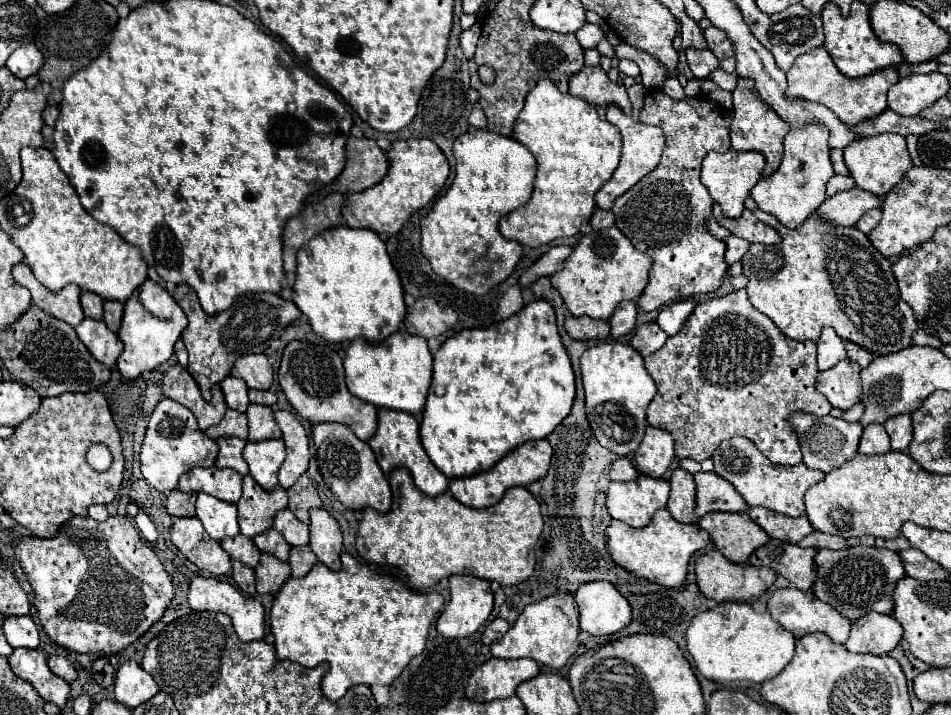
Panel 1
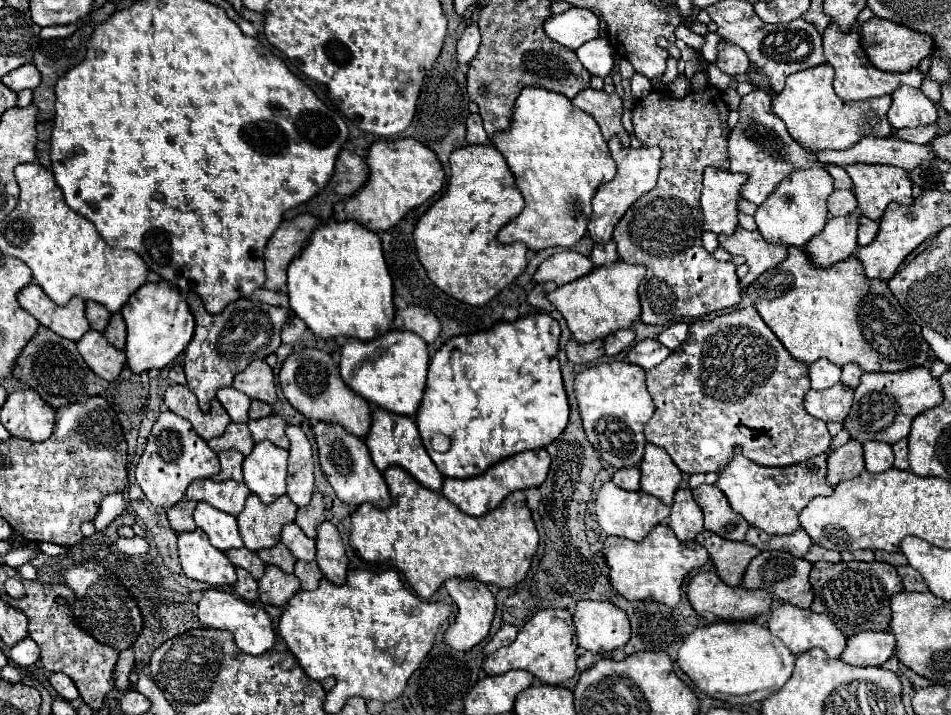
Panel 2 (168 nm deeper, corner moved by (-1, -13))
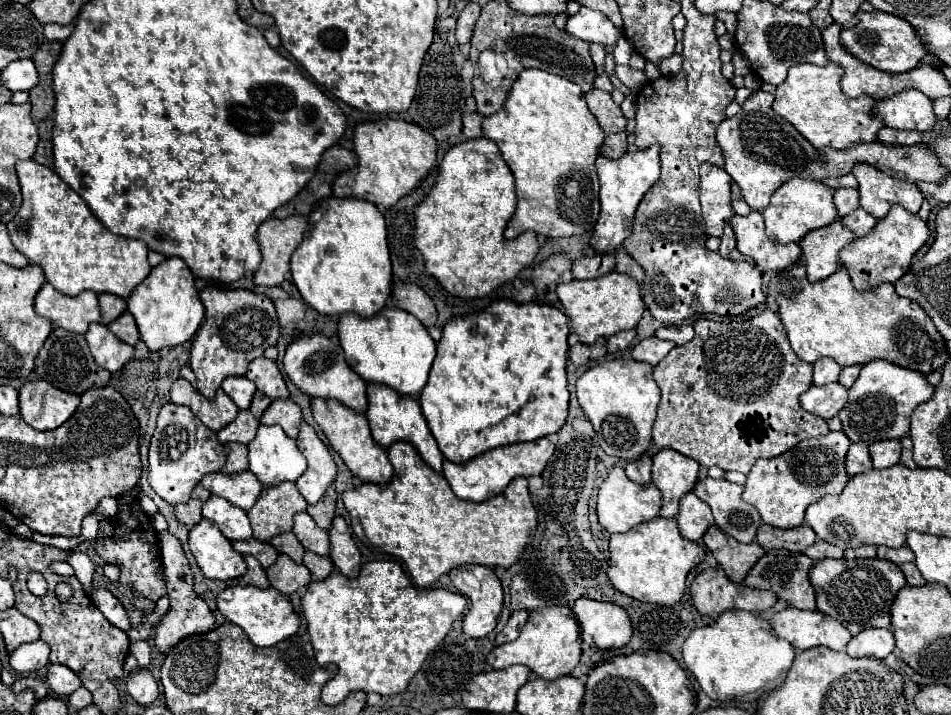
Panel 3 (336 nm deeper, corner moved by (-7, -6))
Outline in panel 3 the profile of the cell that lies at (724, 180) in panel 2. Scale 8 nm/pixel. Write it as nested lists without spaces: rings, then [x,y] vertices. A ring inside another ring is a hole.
[[[709,162],[701,164],[701,180],[699,180],[699,196],[701,196],[701,212],[707,226],[707,236],[721,236],[723,226],[733,216],[731,210],[731,176]]]

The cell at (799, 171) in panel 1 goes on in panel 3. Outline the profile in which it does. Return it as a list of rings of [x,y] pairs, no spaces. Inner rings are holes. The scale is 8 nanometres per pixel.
[[[793,178],[785,182],[773,196],[769,208],[763,212],[765,226],[767,226],[767,238],[775,244],[787,244],[787,242],[799,242],[807,232],[823,228],[827,224],[833,224],[837,216],[837,208],[833,204],[833,192],[825,184],[817,180],[803,180]]]

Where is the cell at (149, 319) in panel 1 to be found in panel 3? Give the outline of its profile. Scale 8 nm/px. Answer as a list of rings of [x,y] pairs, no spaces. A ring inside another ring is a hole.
[[[177,256],[165,258],[159,266],[155,266],[151,274],[127,298],[127,304],[129,304],[129,312],[137,322],[141,340],[153,352],[161,348],[173,348],[191,340],[205,316],[205,308],[195,288],[195,278],[187,268],[187,264]]]

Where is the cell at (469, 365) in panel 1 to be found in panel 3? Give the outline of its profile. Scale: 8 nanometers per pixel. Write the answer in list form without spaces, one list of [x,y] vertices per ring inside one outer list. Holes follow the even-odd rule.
[[[497,300],[483,312],[451,318],[443,326],[429,380],[419,396],[421,410],[443,456],[461,464],[491,448],[531,442],[557,432],[565,424],[569,406],[565,378],[567,336],[567,316],[559,308],[539,302],[517,304],[513,300]]]

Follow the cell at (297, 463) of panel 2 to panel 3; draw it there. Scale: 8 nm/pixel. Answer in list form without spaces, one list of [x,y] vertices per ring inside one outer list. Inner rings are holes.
[[[303,422],[301,432],[297,436],[297,446],[301,454],[307,458],[307,470],[301,474],[301,478],[295,480],[299,492],[309,504],[315,504],[323,498],[327,486],[337,476],[337,464],[329,452],[329,448],[321,442],[317,432]]]

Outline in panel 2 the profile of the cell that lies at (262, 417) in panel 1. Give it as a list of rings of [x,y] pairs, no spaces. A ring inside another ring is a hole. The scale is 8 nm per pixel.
[[[269,415],[263,419],[255,419],[255,421],[247,421],[251,437],[255,443],[259,441],[271,441],[273,445],[281,447],[281,449],[289,449],[289,441],[285,435],[285,427],[287,423],[277,417],[277,415]]]

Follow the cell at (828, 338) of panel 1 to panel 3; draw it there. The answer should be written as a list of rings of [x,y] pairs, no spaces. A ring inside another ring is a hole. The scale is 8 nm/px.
[[[821,358],[813,364],[813,384],[815,386],[823,386],[823,384],[831,384],[837,382],[841,372],[841,366],[831,360],[831,358]]]

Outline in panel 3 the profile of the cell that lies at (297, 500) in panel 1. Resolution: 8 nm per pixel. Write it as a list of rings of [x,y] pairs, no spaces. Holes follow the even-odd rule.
[[[329,486],[325,496],[317,504],[307,508],[307,514],[313,516],[313,520],[317,522],[319,528],[329,530],[329,526],[331,526],[331,522],[335,518],[335,502],[337,502],[337,492],[335,492],[333,486]]]

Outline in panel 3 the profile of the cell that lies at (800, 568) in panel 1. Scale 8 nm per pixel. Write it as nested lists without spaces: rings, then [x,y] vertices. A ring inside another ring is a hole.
[[[769,550],[747,574],[745,586],[759,588],[759,590],[771,590],[779,600],[785,600],[789,606],[801,608],[801,610],[815,610],[815,590],[809,584],[809,568],[813,562],[799,552],[787,552],[787,550]]]

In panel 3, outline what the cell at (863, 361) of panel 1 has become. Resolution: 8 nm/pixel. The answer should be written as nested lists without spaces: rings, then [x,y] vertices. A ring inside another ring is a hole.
[[[857,364],[857,366],[845,366],[845,368],[841,370],[839,384],[843,384],[845,388],[851,388],[851,386],[853,386],[853,382],[857,380],[859,372],[861,372],[861,366],[859,366],[859,364]]]

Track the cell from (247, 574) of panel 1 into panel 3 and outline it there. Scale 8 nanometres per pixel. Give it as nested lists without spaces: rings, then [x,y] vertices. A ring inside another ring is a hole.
[[[245,556],[245,562],[247,562],[247,572],[243,574],[245,584],[257,586],[257,588],[267,588],[269,586],[269,580],[267,580],[265,570],[259,564],[259,560],[255,560],[255,556]]]

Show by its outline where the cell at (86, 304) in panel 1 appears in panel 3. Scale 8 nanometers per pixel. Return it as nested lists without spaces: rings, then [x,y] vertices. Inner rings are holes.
[[[99,294],[99,306],[101,306],[101,324],[111,324],[115,318],[119,318],[127,310],[127,302],[115,294]]]

